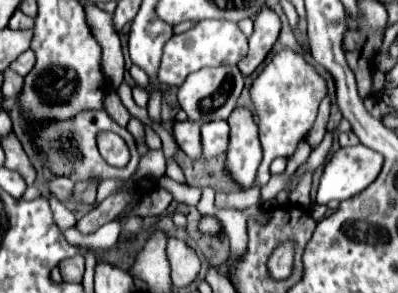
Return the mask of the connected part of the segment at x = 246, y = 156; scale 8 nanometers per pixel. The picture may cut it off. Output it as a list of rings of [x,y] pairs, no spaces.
[[[237,106],[229,116],[231,142],[227,150],[227,170],[243,188],[255,182],[257,168],[261,164],[261,144],[253,112],[245,106]]]

